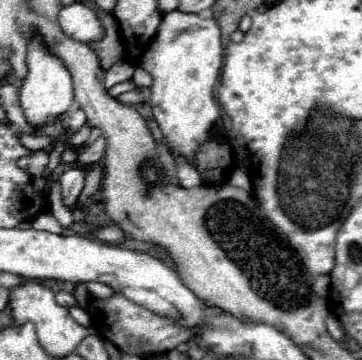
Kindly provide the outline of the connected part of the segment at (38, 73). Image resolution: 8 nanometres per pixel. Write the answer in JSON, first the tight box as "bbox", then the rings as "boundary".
{"bbox":[19,36,73,128],"boundary":[[[39,36],[29,38],[27,66],[29,66],[29,74],[27,74],[27,78],[25,78],[25,82],[23,82],[21,90],[19,90],[19,100],[21,100],[21,106],[23,106],[23,114],[25,114],[27,122],[33,128],[49,126],[49,124],[57,122],[73,106],[71,74],[69,74],[69,70],[65,70],[65,66],[61,64],[59,58],[55,58],[53,54],[47,52],[47,48],[41,42]]]}

